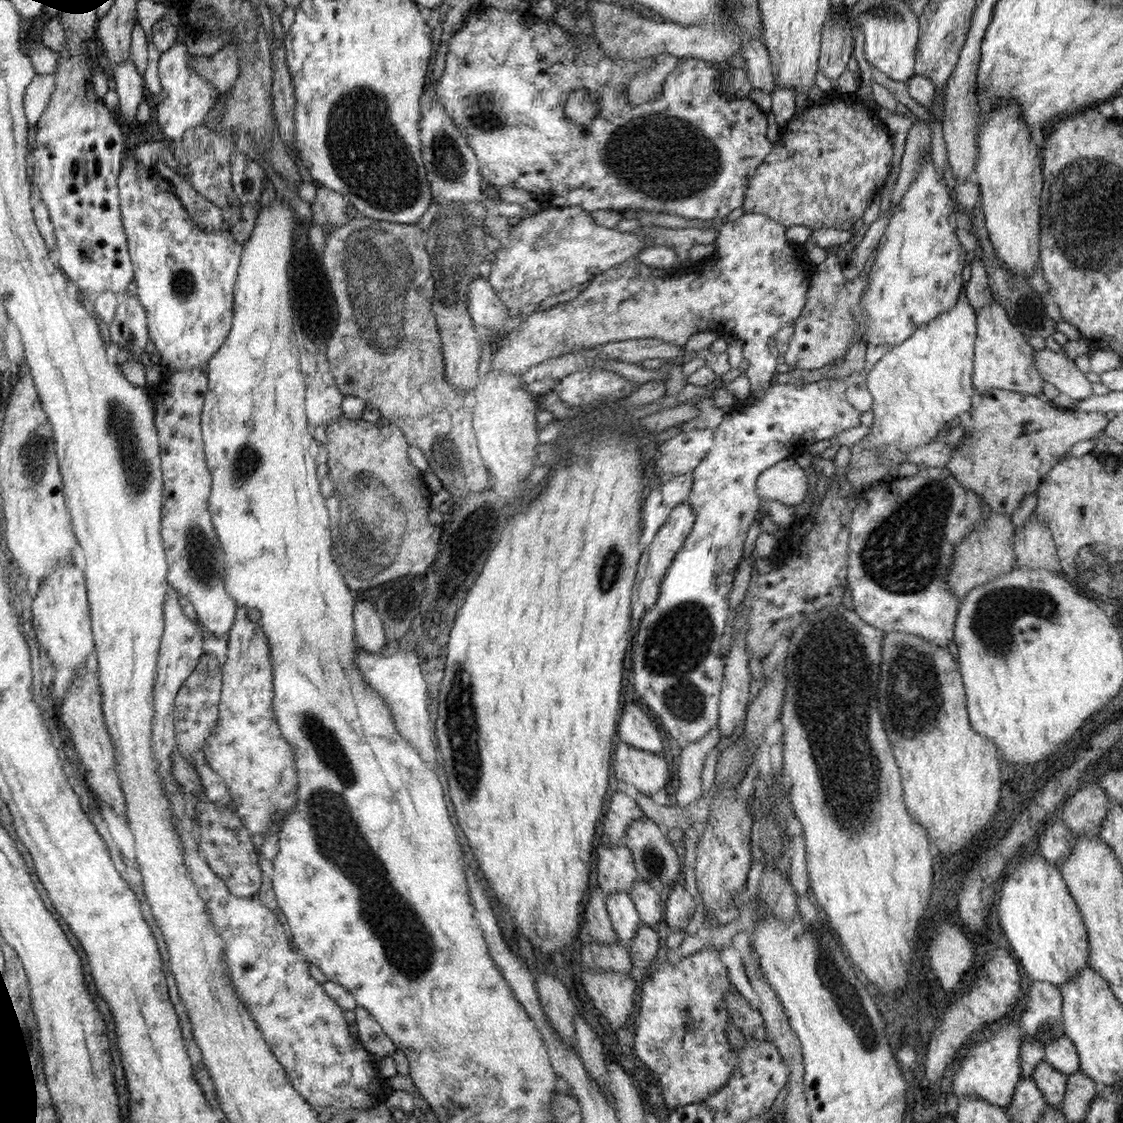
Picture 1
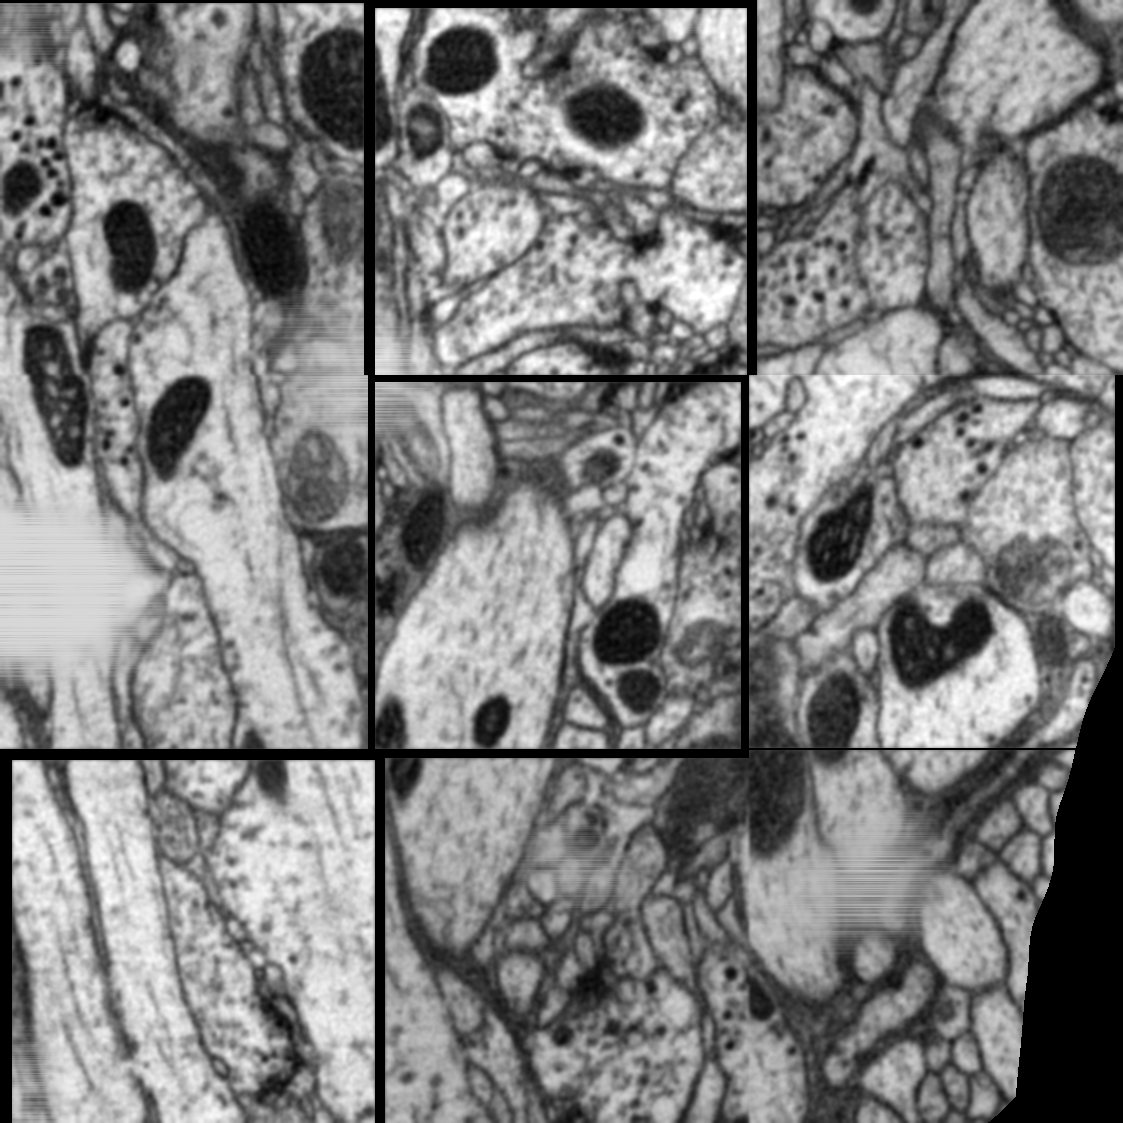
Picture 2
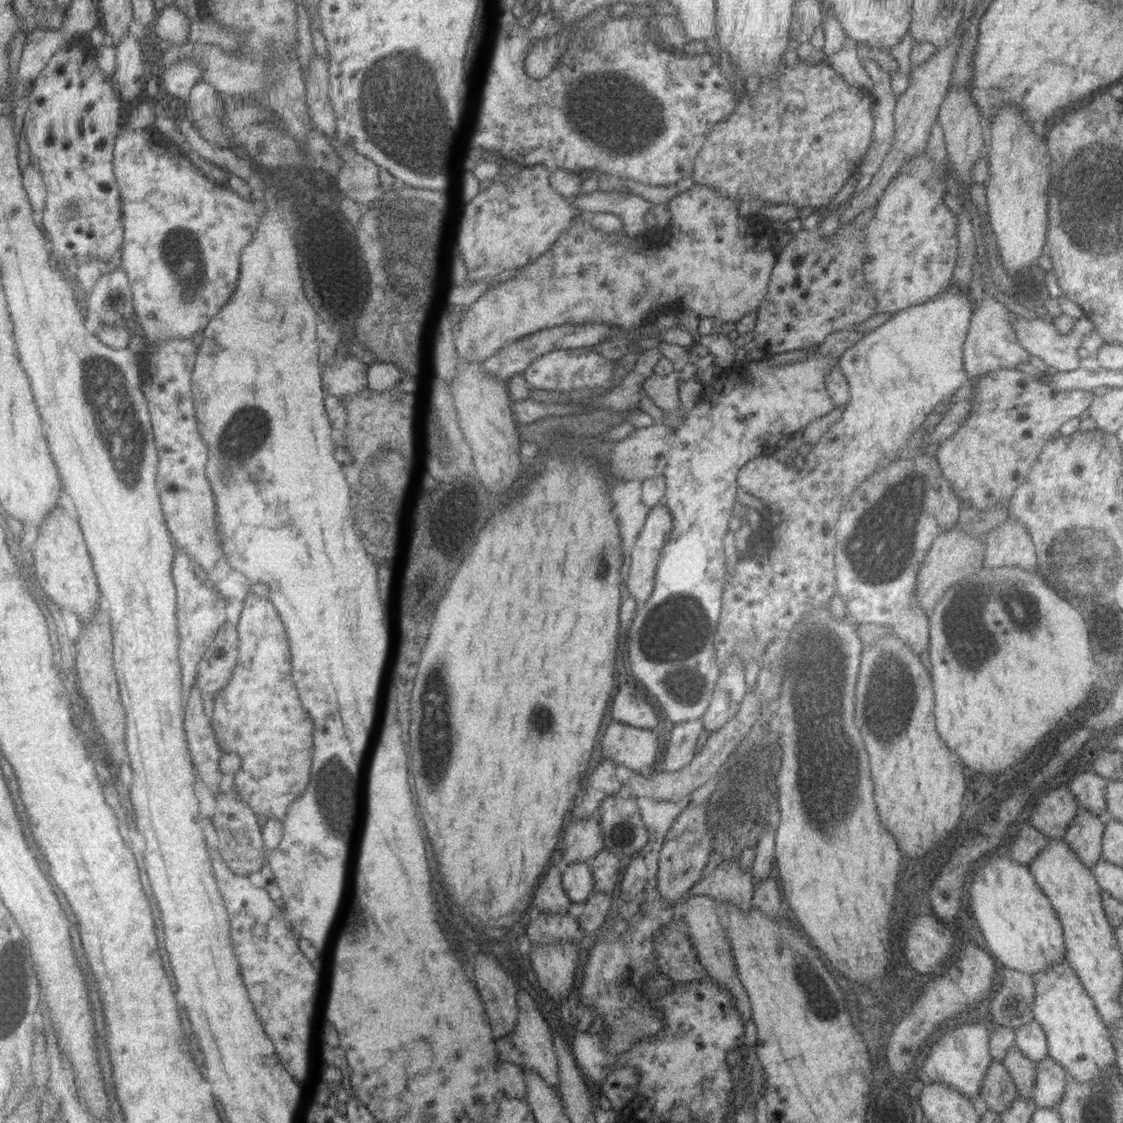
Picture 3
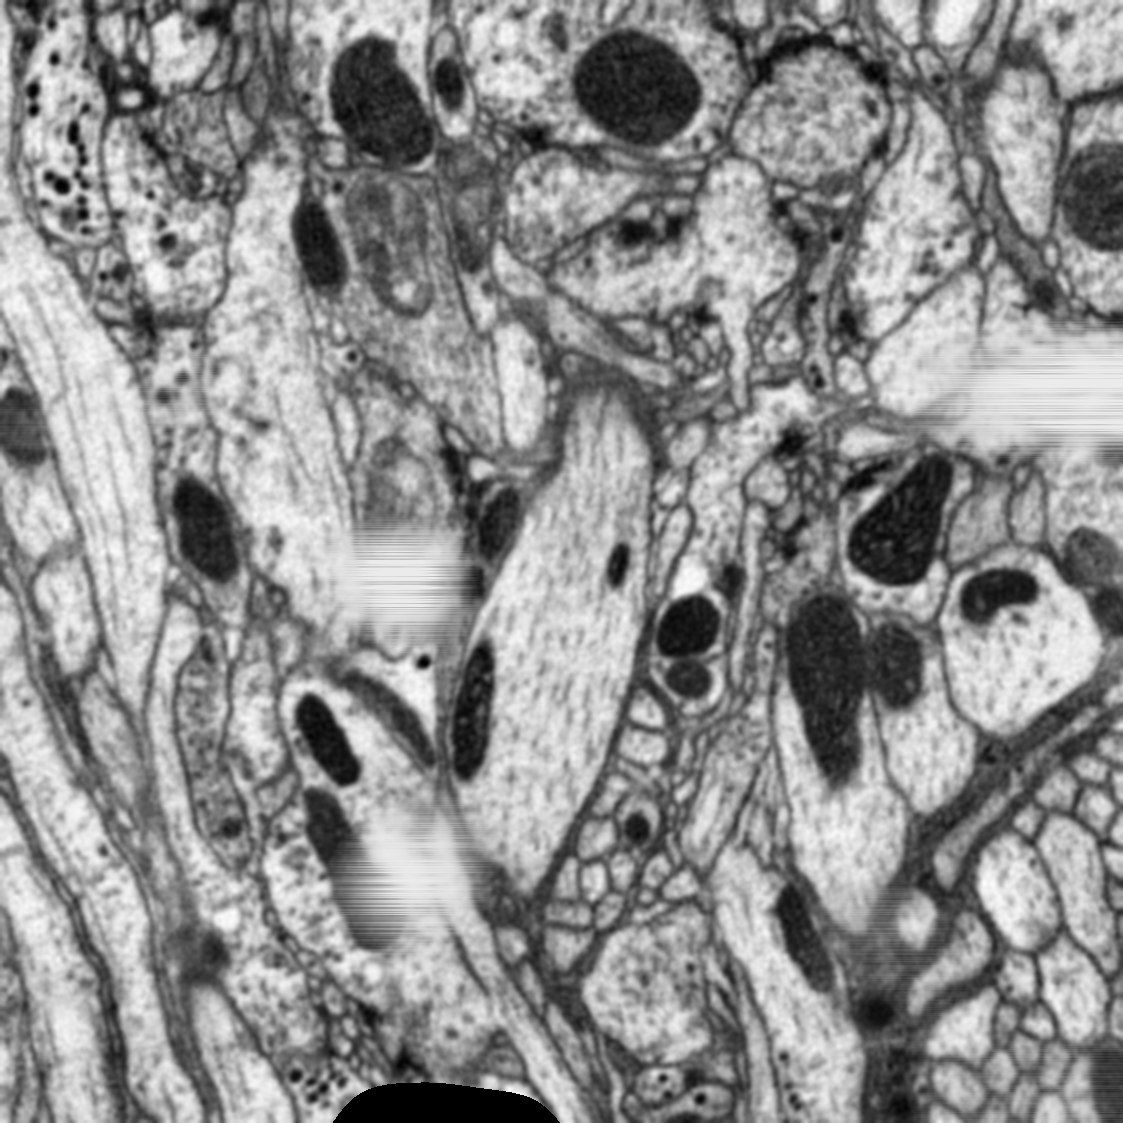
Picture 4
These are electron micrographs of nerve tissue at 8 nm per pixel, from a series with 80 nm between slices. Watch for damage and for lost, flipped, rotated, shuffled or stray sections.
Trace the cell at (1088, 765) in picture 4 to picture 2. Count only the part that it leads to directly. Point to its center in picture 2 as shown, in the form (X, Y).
(1032, 801)

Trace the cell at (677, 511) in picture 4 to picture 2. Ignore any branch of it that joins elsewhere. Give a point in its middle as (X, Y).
(598, 578)

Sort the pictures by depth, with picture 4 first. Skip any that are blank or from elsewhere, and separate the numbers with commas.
4, 1, 3, 2

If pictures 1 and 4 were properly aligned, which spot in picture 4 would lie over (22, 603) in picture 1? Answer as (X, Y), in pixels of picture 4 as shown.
(19, 571)

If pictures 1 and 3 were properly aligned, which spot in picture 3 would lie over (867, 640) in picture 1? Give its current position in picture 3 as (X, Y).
(849, 632)

